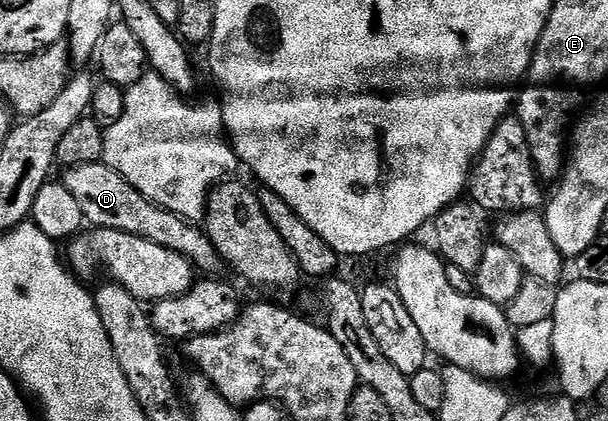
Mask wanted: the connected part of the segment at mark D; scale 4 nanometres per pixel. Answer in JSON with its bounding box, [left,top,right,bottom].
[61,161,221,273]

